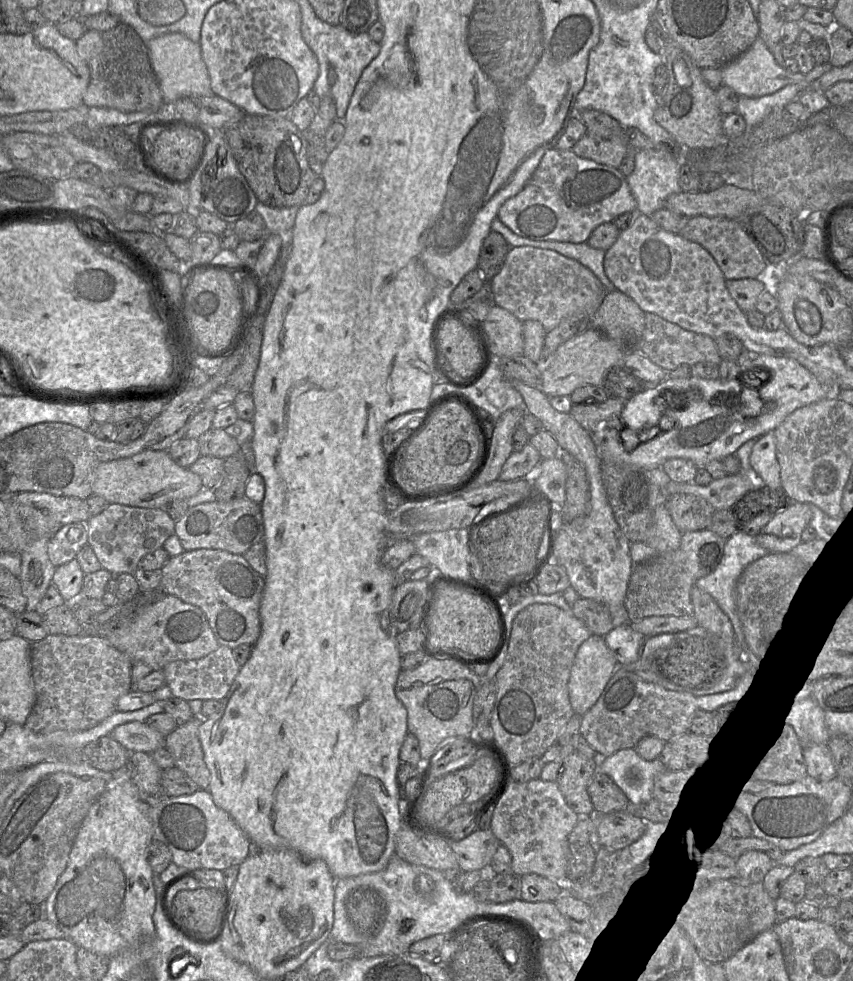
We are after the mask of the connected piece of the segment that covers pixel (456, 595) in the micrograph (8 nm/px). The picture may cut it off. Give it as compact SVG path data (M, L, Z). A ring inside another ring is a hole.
M440 581L432 588L427 619L430 652L454 650L465 657L486 656L494 652L500 638L500 617L482 598L450 583Z

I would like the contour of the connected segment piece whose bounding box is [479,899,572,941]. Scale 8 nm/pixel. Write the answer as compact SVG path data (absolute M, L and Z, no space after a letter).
M515 899L504 903L480 903L480 911L511 915L538 935L542 941L555 941L572 931L554 902L527 902Z

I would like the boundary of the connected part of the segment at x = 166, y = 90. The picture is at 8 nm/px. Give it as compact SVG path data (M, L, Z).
M169 33L152 39L148 43L148 51L164 103L174 103L185 96L215 96L202 58L200 43L193 42L180 33Z

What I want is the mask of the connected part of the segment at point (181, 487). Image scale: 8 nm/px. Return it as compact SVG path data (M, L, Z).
M144 450L132 457L101 463L93 472L93 495L101 496L110 504L122 504L141 508L163 508L177 499L187 500L203 489L199 475L179 466L166 450Z

